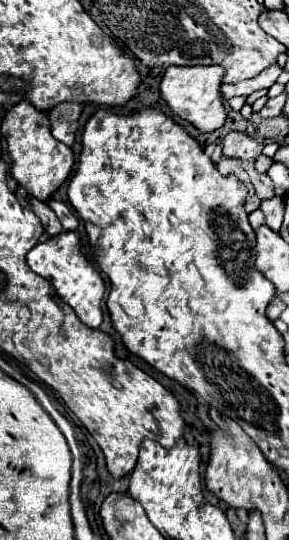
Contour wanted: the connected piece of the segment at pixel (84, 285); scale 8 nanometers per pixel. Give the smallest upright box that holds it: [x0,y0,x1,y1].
[28,232,104,330]

